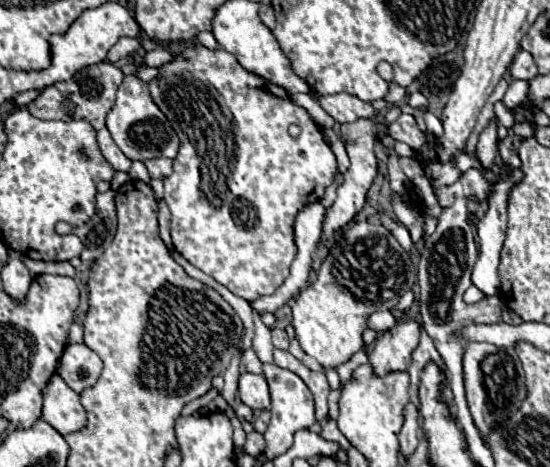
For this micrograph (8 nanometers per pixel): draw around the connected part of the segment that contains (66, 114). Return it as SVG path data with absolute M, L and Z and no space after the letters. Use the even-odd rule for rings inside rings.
M102 61L98 65L92 65L92 67L84 67L76 73L76 81L72 79L70 83L54 83L50 87L46 87L30 105L28 105L28 111L38 117L38 119L60 119L60 121L70 121L70 119L86 119L92 123L92 127L98 131L100 139L98 139L98 145L102 149L102 155L106 157L106 161L116 169L116 171L124 171L128 173L130 171L130 165L132 161L126 159L126 155L122 155L122 151L118 151L118 145L112 141L106 125L104 125L104 119L106 119L106 113L110 111L112 107L112 97L116 97L116 89L120 87L122 83L122 71L112 65L110 61Z

